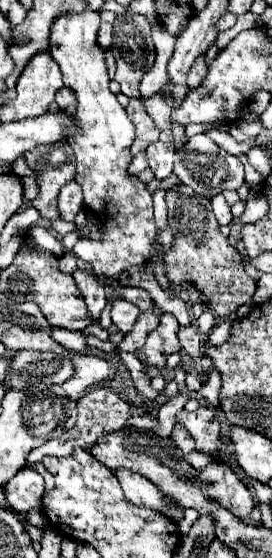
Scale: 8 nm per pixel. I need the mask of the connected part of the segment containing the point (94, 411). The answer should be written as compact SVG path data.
M105 388L91 390L91 392L87 392L83 398L79 398L79 402L77 402L77 412L79 412L77 426L71 428L71 430L67 430L65 434L61 434L61 436L57 436L57 438L51 438L47 444L43 444L43 446L39 446L39 448L35 448L35 450L31 450L31 454L29 454L29 458L27 458L27 464L41 462L45 454L49 454L49 456L67 456L67 454L71 454L73 448L77 448L77 446L89 450L89 448L97 442L97 438L101 438L101 436L105 436L105 434L109 434L109 432L115 432L115 430L123 428L125 422L131 418L131 408L129 408L129 404L127 404L125 400L121 400L115 392L105 390Z

